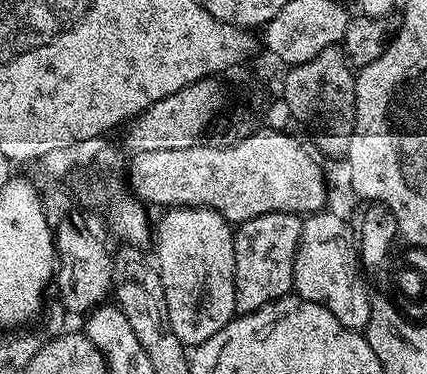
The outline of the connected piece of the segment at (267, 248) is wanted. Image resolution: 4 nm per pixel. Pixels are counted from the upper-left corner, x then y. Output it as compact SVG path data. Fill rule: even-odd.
M295 213L259 215L250 221L240 222L233 234L235 243L235 303L237 313L254 313L259 307L286 296L293 289L293 264L301 238L302 218Z

